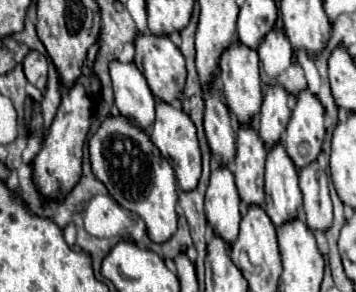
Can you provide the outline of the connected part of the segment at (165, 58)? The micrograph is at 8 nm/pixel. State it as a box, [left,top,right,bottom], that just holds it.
[134,34,186,102]

